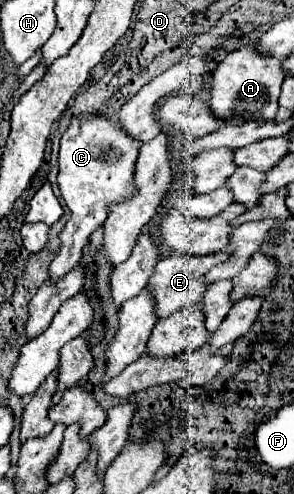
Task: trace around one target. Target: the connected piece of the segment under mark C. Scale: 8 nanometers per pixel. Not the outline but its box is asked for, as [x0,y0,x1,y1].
[49,115,139,281]

